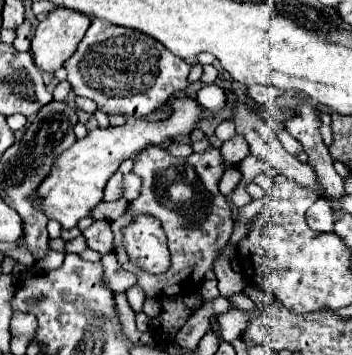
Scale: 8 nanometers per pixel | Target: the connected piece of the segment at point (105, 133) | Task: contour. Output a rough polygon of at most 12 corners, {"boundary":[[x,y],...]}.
{"boundary":[[195,97],[169,115],[97,127],[59,155],[39,205],[73,229],[119,165],[179,141],[203,119]]}

